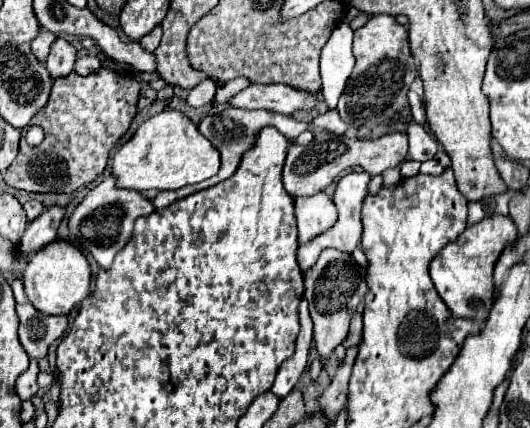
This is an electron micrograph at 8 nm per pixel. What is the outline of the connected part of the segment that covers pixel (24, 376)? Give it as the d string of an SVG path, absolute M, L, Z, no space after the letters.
M30 362L28 370L22 372L16 380L16 394L20 396L20 400L32 400L32 396L38 392L38 382L36 382L36 376L38 376L38 362Z

